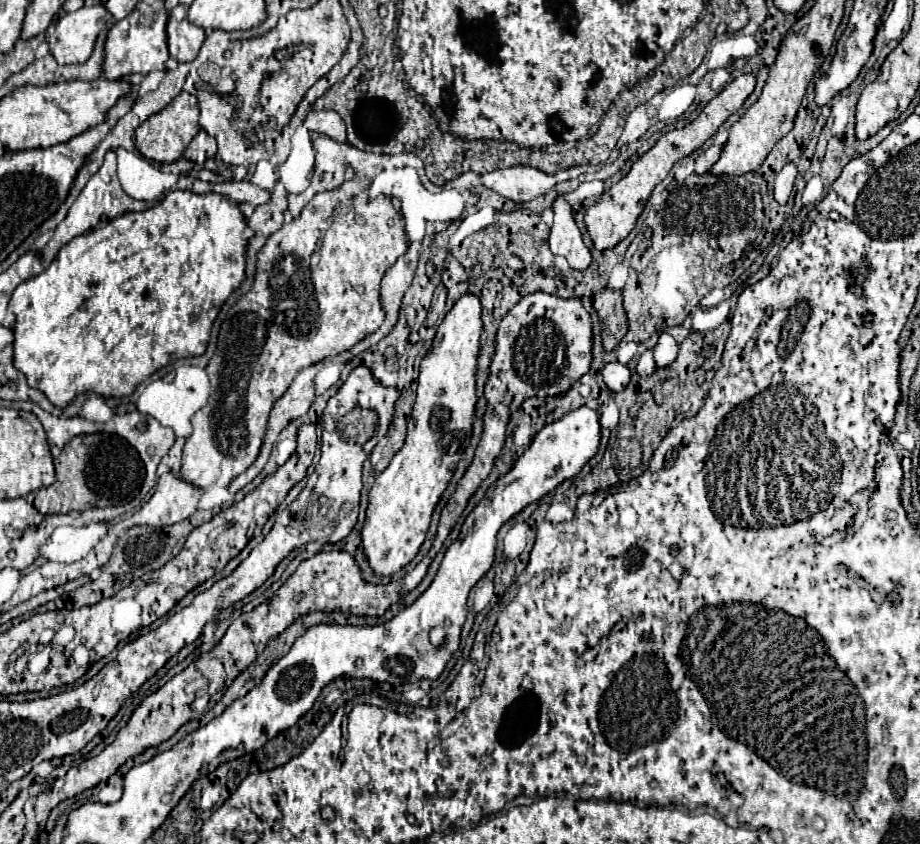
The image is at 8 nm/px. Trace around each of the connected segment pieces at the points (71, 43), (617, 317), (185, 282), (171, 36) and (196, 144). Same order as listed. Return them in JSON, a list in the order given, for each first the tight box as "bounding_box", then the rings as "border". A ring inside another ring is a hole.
[{"bounding_box":[48,5,108,65],"border":[[[92,5],[74,13],[64,13],[48,37],[50,53],[60,65],[84,63],[94,49],[96,37],[106,27],[106,19],[108,13],[104,5]]]},{"bounding_box":[594,289,628,351],"border":[[[602,289],[594,295],[594,309],[602,321],[604,351],[612,351],[628,331],[626,313],[622,307],[622,291]]]},{"bounding_box":[10,191,250,407],"border":[[[172,191],[164,197],[164,201],[156,203],[154,207],[140,211],[140,213],[126,213],[120,215],[116,219],[112,219],[106,227],[88,231],[84,235],[74,237],[70,243],[66,243],[58,257],[52,261],[52,265],[36,275],[30,277],[26,281],[22,281],[10,299],[10,309],[16,315],[16,323],[14,323],[14,367],[18,367],[30,387],[40,389],[56,407],[66,407],[76,393],[82,391],[92,391],[96,395],[102,397],[122,397],[122,395],[132,395],[134,389],[148,379],[154,371],[158,371],[160,367],[172,363],[174,359],[182,359],[182,357],[194,357],[194,355],[202,355],[206,351],[208,345],[208,337],[210,337],[210,329],[212,323],[218,315],[218,307],[223,306],[222,303],[230,297],[230,293],[244,281],[244,251],[246,251],[246,243],[250,239],[250,227],[246,227],[246,217],[242,215],[242,211],[238,209],[236,203],[230,203],[230,199],[226,199],[224,195],[218,193],[192,193],[192,191]]]},{"bounding_box":[168,5,206,63],"border":[[[178,5],[170,11],[168,19],[168,47],[170,57],[178,63],[190,63],[196,59],[206,33],[202,27],[196,27],[188,21],[188,7]]]},{"bounding_box":[184,129,216,165],"border":[[[200,129],[198,135],[186,147],[184,159],[190,159],[190,161],[202,165],[206,159],[212,159],[212,157],[216,157],[216,139],[210,137],[204,129]]]}]

